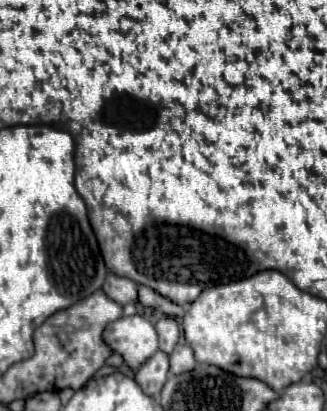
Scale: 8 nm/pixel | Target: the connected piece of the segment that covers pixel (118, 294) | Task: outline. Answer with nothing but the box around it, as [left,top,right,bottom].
[102,274,136,304]

